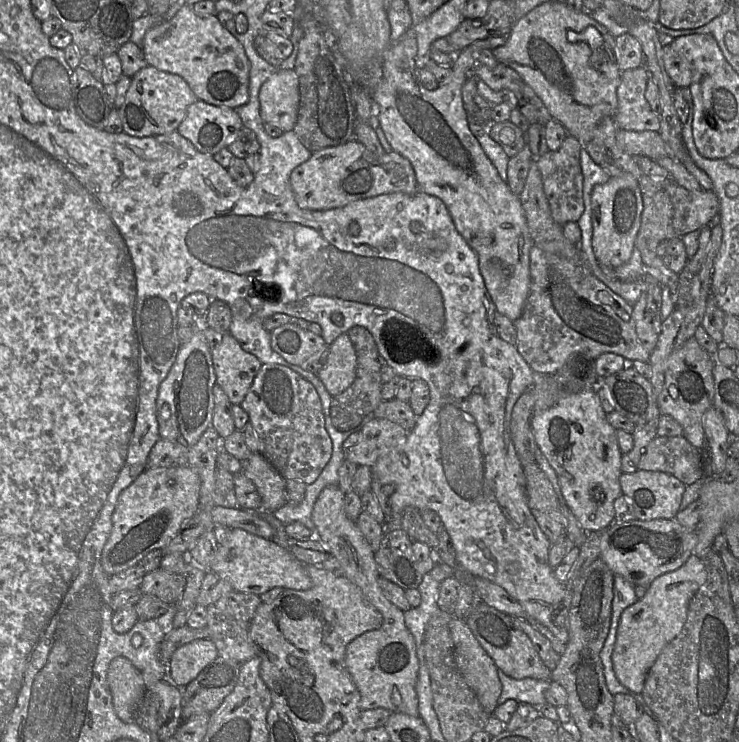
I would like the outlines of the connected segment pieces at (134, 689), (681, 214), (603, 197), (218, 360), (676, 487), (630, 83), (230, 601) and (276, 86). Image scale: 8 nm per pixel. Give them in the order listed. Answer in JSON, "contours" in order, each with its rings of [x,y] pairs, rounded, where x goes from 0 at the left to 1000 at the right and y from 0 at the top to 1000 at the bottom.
{"contours":[[[[157,885],[146,899],[145,919],[158,965],[169,974],[183,974],[196,935],[191,906],[169,885]]],[[[905,245],[900,259],[911,276],[909,303],[916,319],[949,310],[972,292],[974,274],[965,257],[932,257],[915,245]]],[[[854,236],[827,239],[820,247],[806,249],[801,257],[801,332],[808,350],[834,363],[853,349],[861,334],[861,321],[867,305],[870,267],[863,244]]],[[[303,449],[298,464],[286,470],[295,518],[314,544],[325,546],[334,532],[355,488],[332,473],[322,458]]],[[[862,633],[839,642],[842,666],[867,702],[912,699],[920,689],[928,652],[894,635]]],[[[871,88],[842,96],[835,120],[835,147],[829,156],[838,175],[893,177],[892,152],[885,151],[873,131],[877,105]]],[[[314,796],[279,818],[283,861],[291,868],[296,884],[327,895],[346,883],[337,861],[337,844],[352,813],[349,802]]],[[[396,93],[379,94],[369,100],[352,119],[352,155],[357,166],[378,171],[383,178],[398,174],[405,146],[405,108]]]]}

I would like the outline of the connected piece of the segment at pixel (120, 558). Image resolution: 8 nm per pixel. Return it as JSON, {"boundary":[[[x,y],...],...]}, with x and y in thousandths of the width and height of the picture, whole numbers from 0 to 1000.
{"boundary":[[[253,625],[198,631],[158,675],[153,710],[137,748],[141,771],[153,776],[179,765],[207,741],[219,740],[269,687],[272,646]]]}

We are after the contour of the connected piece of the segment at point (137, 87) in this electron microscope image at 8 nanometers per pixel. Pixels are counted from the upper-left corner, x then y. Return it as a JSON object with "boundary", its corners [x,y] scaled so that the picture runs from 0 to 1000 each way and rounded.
{"boundary":[[[203,88],[189,93],[177,105],[169,136],[158,147],[166,167],[166,178],[177,183],[200,185],[240,177],[254,144],[268,135],[245,102],[218,96]]]}

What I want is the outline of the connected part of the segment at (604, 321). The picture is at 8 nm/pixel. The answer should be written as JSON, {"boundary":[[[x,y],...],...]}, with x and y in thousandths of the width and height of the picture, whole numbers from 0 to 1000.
{"boundary":[[[723,332],[717,338],[719,384],[716,398],[705,426],[696,434],[700,457],[698,469],[725,503],[725,505],[748,505],[777,478],[789,478],[806,484],[816,476],[831,476],[844,481],[850,488],[878,488],[881,476],[865,461],[857,411],[829,394],[804,371],[789,372],[785,363],[765,349],[735,338]]]}

